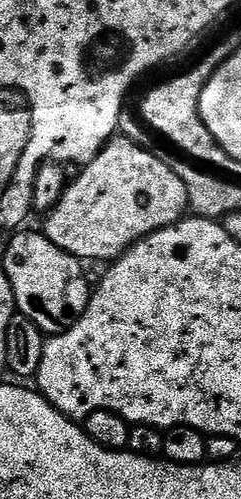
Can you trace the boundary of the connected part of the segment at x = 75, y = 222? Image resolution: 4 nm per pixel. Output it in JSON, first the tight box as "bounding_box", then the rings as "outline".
{"bounding_box":[43,138,189,262],"outline":[[[114,138],[80,169],[77,177],[72,177],[57,207],[44,217],[43,235],[57,248],[77,257],[82,262],[88,260],[116,261],[125,255],[134,244],[161,228],[171,227],[186,215],[189,195],[183,182],[165,165],[164,159],[147,148],[140,148],[124,138]]]}

